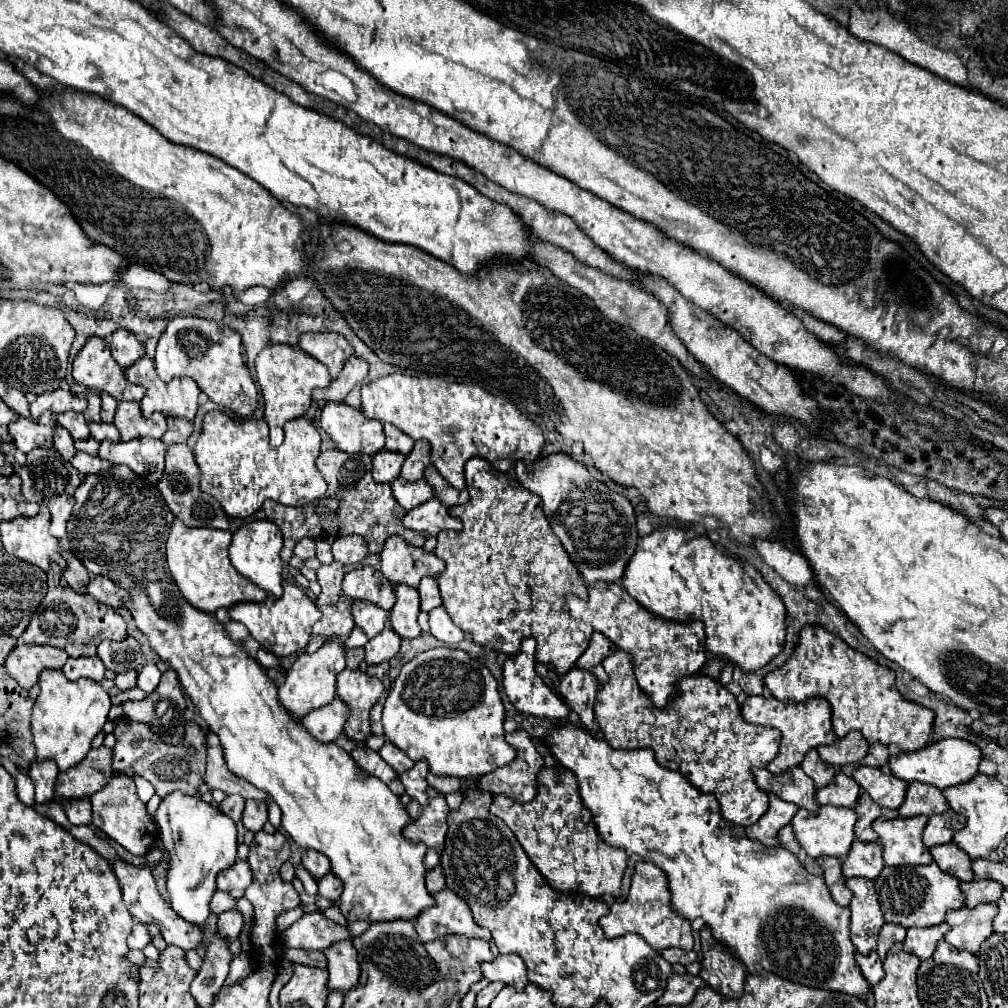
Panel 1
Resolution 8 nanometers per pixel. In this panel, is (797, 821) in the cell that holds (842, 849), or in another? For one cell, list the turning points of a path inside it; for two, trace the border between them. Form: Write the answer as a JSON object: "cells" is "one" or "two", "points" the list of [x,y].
{"cells":"one","points":[[835,848],[827,829]]}

